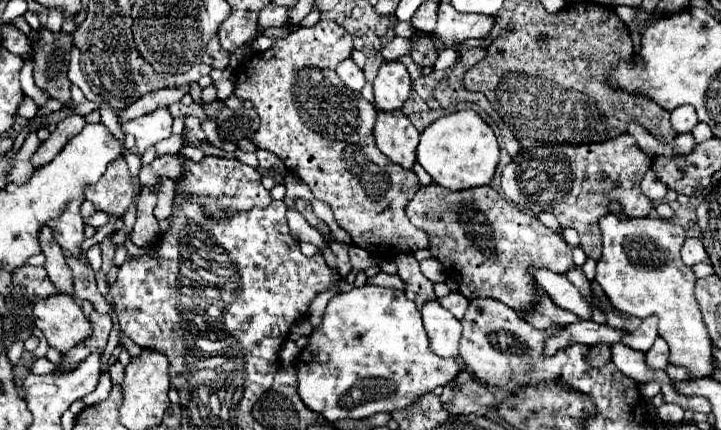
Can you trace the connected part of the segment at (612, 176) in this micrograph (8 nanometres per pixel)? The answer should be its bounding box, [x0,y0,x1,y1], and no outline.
[501,134,653,260]

